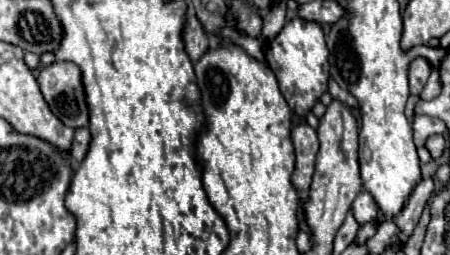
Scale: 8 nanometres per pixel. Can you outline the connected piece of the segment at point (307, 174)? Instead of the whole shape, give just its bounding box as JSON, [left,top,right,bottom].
[291,122,319,190]

